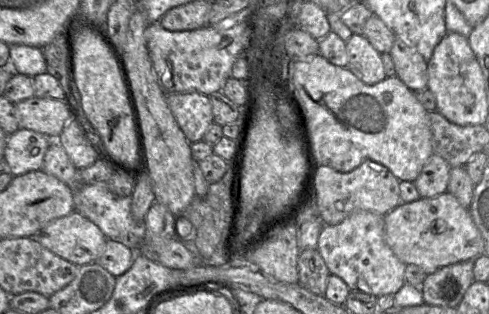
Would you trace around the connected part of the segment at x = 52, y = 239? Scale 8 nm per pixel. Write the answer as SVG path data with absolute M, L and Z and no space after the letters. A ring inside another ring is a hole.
M75 210L52 220L32 238L77 266L96 262L107 241L97 225Z

